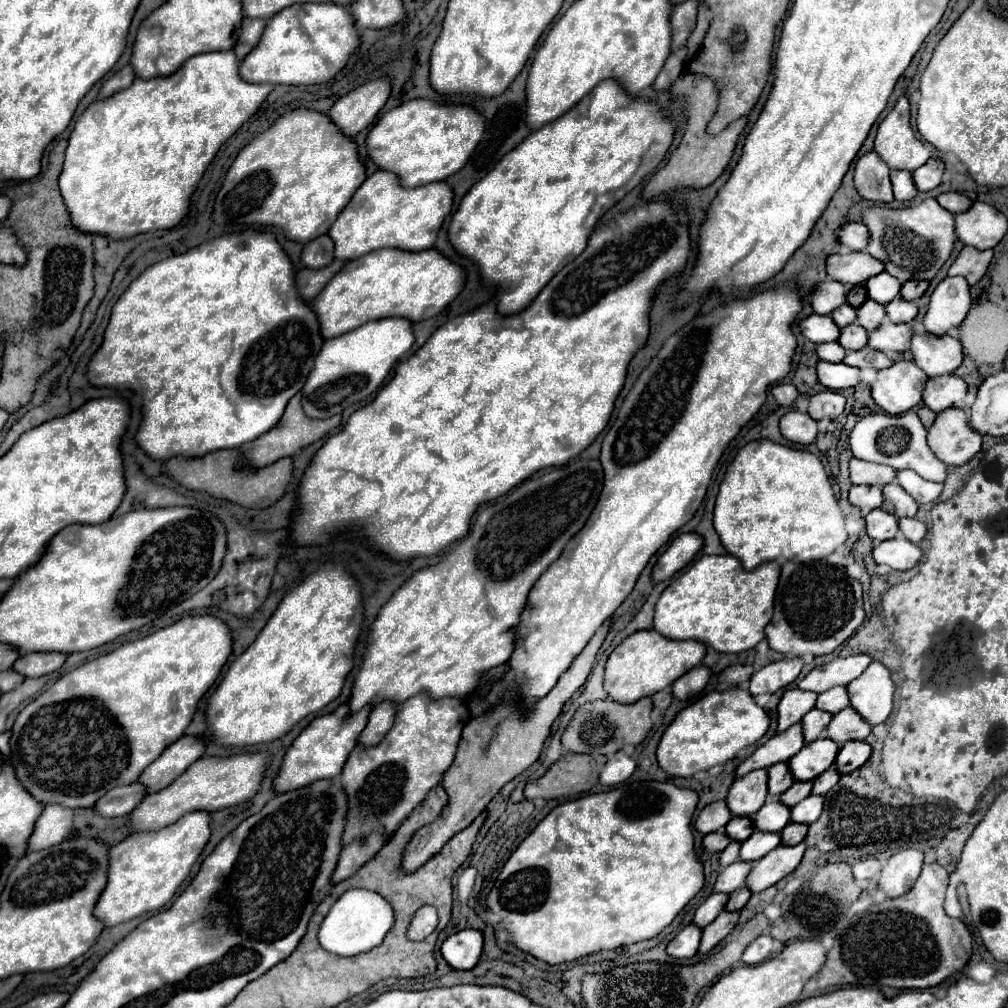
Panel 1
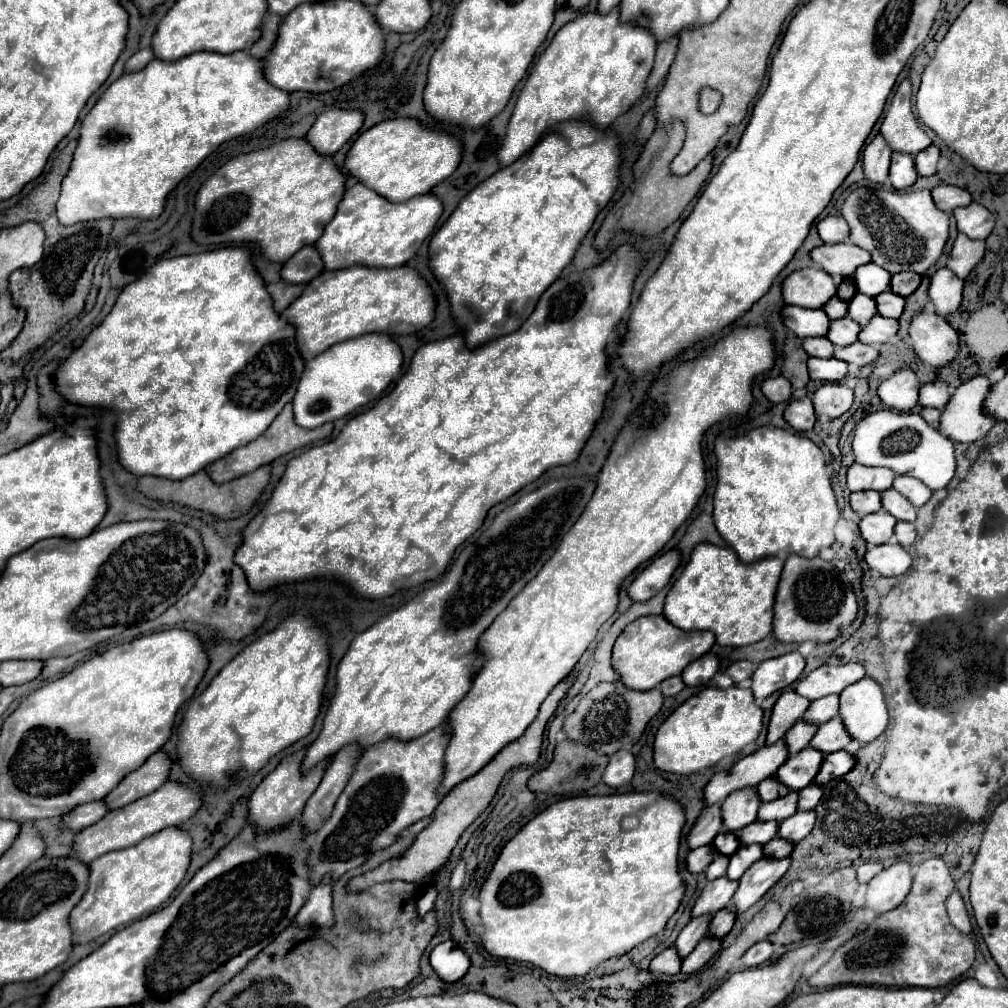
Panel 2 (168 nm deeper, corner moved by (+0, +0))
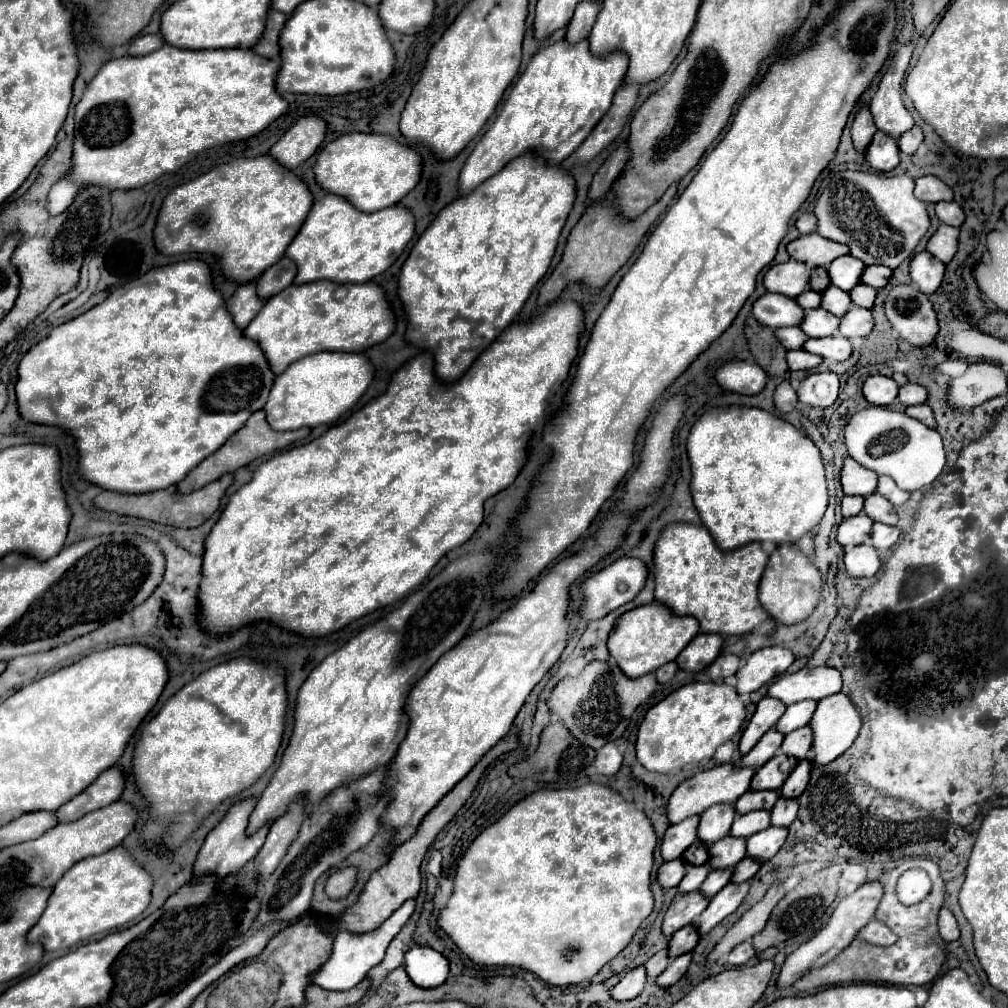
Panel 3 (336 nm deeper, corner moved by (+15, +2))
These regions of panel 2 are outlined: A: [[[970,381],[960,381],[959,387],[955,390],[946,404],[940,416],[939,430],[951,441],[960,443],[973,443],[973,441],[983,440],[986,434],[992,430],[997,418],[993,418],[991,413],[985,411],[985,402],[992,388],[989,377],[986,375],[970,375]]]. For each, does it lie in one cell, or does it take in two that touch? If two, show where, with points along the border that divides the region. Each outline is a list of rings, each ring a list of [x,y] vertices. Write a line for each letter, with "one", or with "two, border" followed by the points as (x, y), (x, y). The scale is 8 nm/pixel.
A: one

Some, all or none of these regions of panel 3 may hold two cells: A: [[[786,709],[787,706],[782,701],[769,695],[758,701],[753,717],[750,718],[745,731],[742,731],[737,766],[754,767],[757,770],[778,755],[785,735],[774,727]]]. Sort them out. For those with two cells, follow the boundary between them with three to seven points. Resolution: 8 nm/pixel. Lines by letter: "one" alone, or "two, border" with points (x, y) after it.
A: two, border (773, 728), (770, 728), (744, 755), (739, 756)

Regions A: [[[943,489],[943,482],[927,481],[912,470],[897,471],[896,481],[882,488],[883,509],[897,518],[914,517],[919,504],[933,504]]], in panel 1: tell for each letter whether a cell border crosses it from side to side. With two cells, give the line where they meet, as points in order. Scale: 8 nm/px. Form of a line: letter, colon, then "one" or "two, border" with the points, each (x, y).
A: two, border (895, 481), (907, 492), (918, 504)

